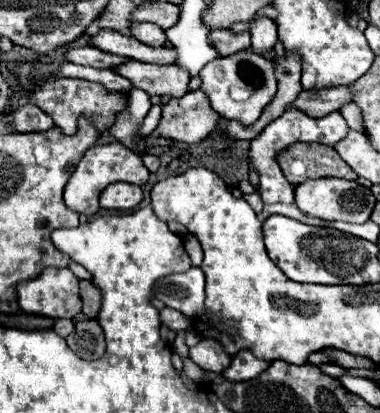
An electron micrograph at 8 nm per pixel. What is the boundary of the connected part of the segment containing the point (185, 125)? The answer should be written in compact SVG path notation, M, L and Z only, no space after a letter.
M200 89L190 91L184 97L168 99L166 105L162 105L160 125L152 131L150 137L142 137L140 143L136 143L134 151L144 155L152 147L152 139L156 139L156 137L166 137L166 139L174 139L174 141L182 141L182 143L198 143L214 131L218 121L220 121L220 115L216 115L216 111L212 111L212 105L208 103L208 95L204 95L204 91L200 91Z

